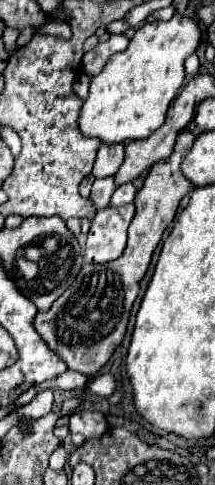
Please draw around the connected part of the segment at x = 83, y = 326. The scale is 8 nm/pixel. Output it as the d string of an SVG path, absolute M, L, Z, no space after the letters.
M184 129L176 139L172 155L150 169L144 187L138 191L134 201L136 215L128 227L130 237L124 255L104 265L84 263L74 283L52 303L52 307L46 313L36 315L34 329L44 339L44 343L64 359L68 369L86 377L96 375L112 357L114 349L124 341L130 309L140 291L140 281L150 267L152 255L166 227L172 223L182 197L194 189L194 185L180 171L180 163L184 161L184 155L190 151L192 143L194 135Z

